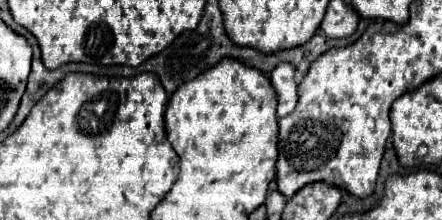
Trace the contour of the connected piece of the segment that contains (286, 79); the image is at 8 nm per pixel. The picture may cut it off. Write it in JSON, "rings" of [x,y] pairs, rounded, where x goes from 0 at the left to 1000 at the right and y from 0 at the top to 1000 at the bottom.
{"rings":[[[633,286],[615,323],[611,368],[615,368],[615,395],[624,414],[624,450],[629,450],[624,523],[629,532],[647,532],[652,514],[665,505],[665,486],[674,468],[674,432],[670,432],[670,314],[661,314],[656,286]]]}

